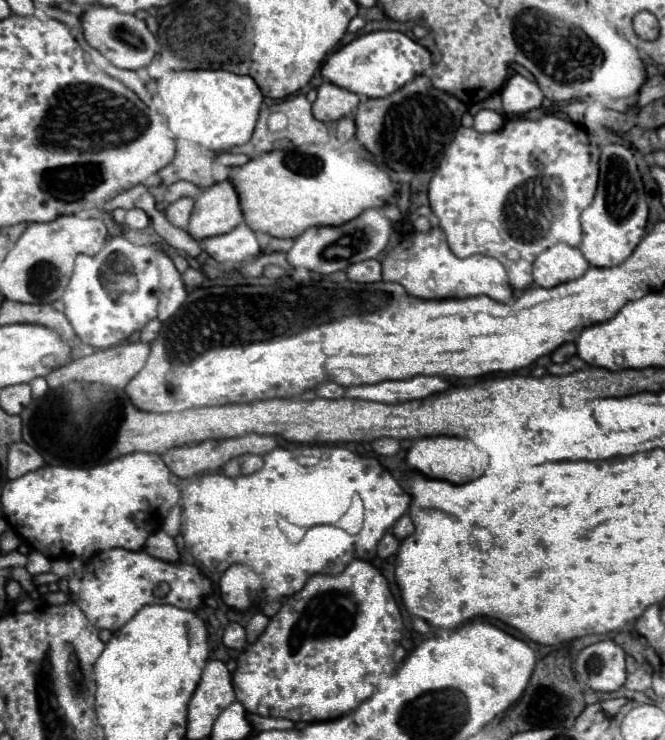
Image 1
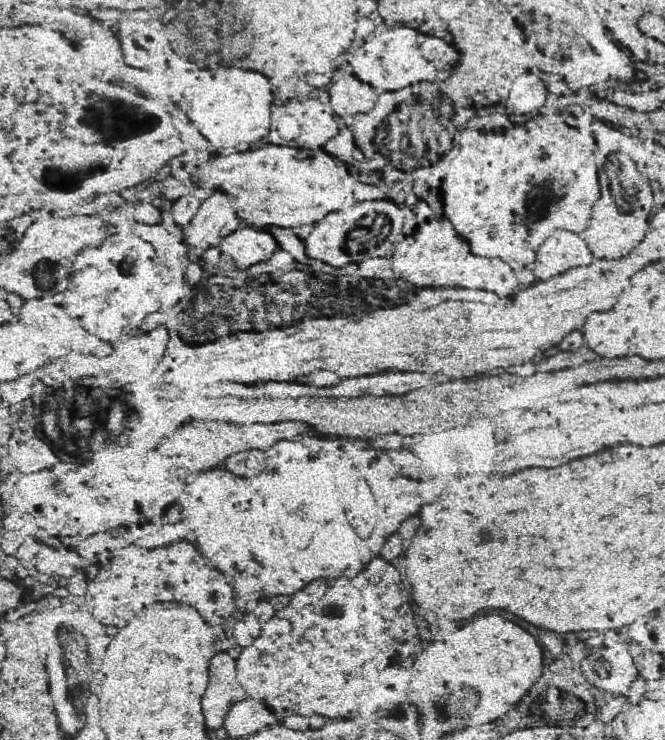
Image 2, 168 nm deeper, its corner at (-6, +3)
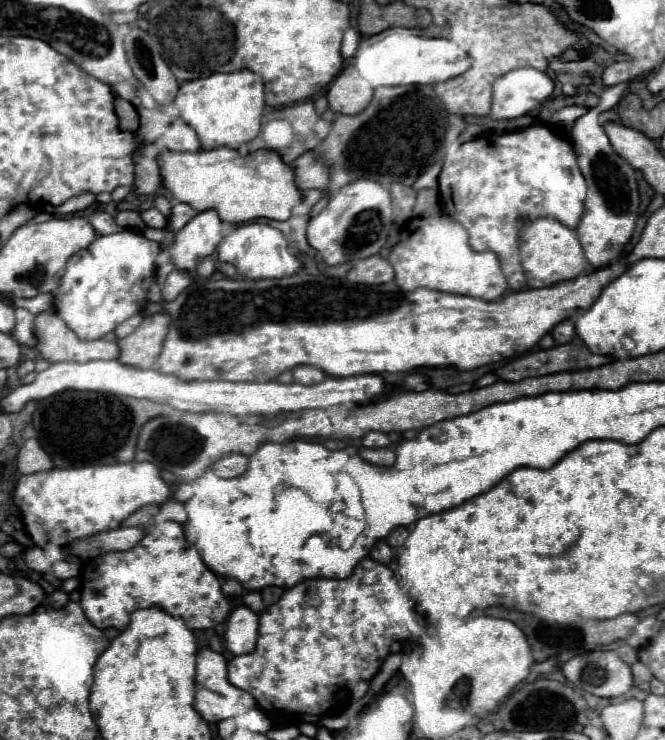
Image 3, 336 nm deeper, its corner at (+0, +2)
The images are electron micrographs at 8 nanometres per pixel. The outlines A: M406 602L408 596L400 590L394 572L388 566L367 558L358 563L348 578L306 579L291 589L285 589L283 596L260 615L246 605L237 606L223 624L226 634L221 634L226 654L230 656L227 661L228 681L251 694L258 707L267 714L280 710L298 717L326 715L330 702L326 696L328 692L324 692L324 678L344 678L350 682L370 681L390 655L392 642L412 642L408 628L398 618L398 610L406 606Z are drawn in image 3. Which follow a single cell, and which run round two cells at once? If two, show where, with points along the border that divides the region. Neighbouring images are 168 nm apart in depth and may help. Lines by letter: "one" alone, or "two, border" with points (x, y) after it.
A: two, border (259, 615), (254, 648), (248, 653), (230, 656)

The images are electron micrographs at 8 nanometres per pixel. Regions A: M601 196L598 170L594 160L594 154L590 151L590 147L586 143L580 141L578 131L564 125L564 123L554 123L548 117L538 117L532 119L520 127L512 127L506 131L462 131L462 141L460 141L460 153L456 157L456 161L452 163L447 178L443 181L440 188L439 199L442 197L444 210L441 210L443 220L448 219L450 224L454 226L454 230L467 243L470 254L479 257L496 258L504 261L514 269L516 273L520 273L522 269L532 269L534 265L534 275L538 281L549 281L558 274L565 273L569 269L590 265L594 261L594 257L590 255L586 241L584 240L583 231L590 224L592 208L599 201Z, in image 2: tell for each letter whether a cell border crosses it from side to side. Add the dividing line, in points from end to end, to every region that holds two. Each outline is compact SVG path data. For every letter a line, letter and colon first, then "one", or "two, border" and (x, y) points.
A: two, border (582, 234), (565, 228), (556, 228), (537, 249), (533, 260), (534, 264)

